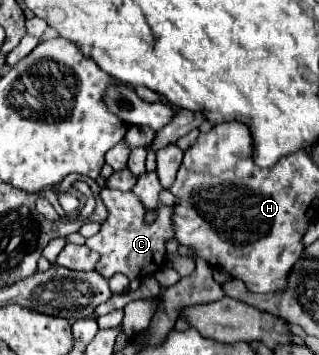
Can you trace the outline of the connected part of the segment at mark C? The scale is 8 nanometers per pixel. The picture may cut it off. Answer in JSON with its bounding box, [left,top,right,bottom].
[87,187,175,281]

